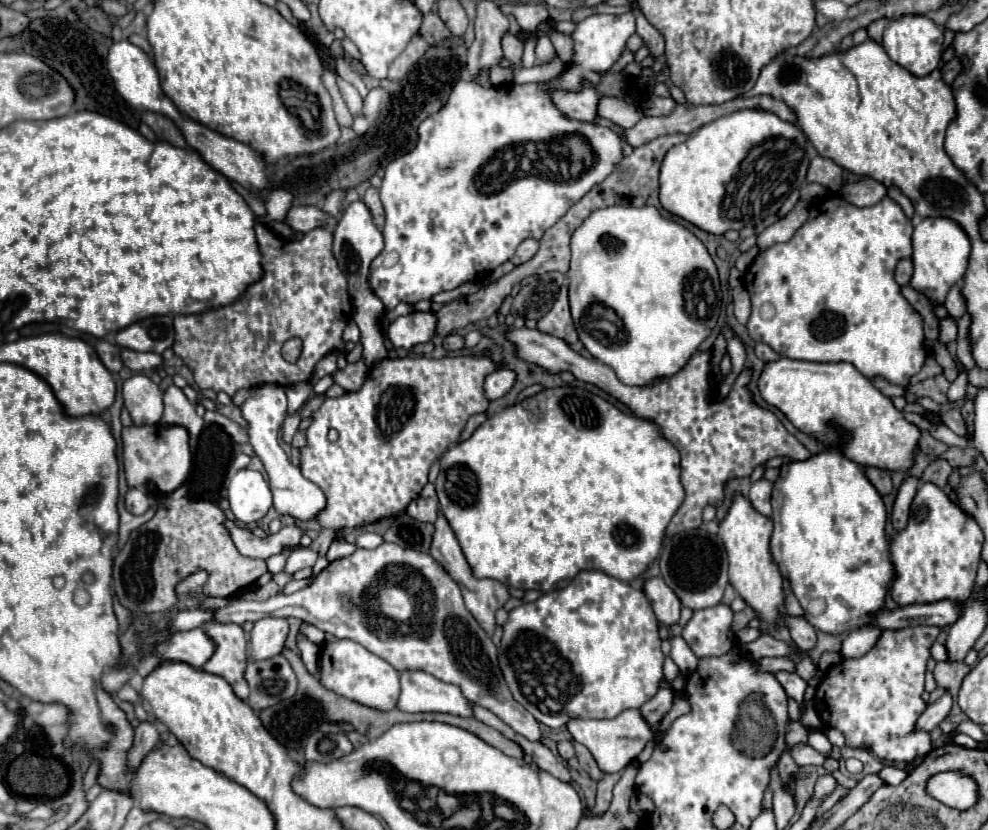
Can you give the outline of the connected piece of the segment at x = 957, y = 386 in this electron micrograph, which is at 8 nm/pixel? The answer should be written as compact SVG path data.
M961 370L959 376L957 376L957 380L951 384L951 388L947 392L947 398L949 398L951 404L955 404L955 402L963 400L965 396L967 396L967 372Z

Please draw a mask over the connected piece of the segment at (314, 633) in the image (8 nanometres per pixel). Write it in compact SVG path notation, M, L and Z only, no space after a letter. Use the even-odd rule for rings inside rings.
M301 624L301 632L303 632L313 644L317 644L317 646L321 646L321 644L325 642L325 632L321 632L319 628L315 628L315 626L311 626L311 624Z

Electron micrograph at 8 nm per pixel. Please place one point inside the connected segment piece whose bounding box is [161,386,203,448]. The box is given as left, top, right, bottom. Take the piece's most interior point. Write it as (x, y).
(179, 411)

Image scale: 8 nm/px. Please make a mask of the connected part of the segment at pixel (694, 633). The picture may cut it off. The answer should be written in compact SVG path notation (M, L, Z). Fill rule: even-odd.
M727 604L697 610L689 624L683 628L683 640L695 656L723 656L735 644L731 632L733 610Z

